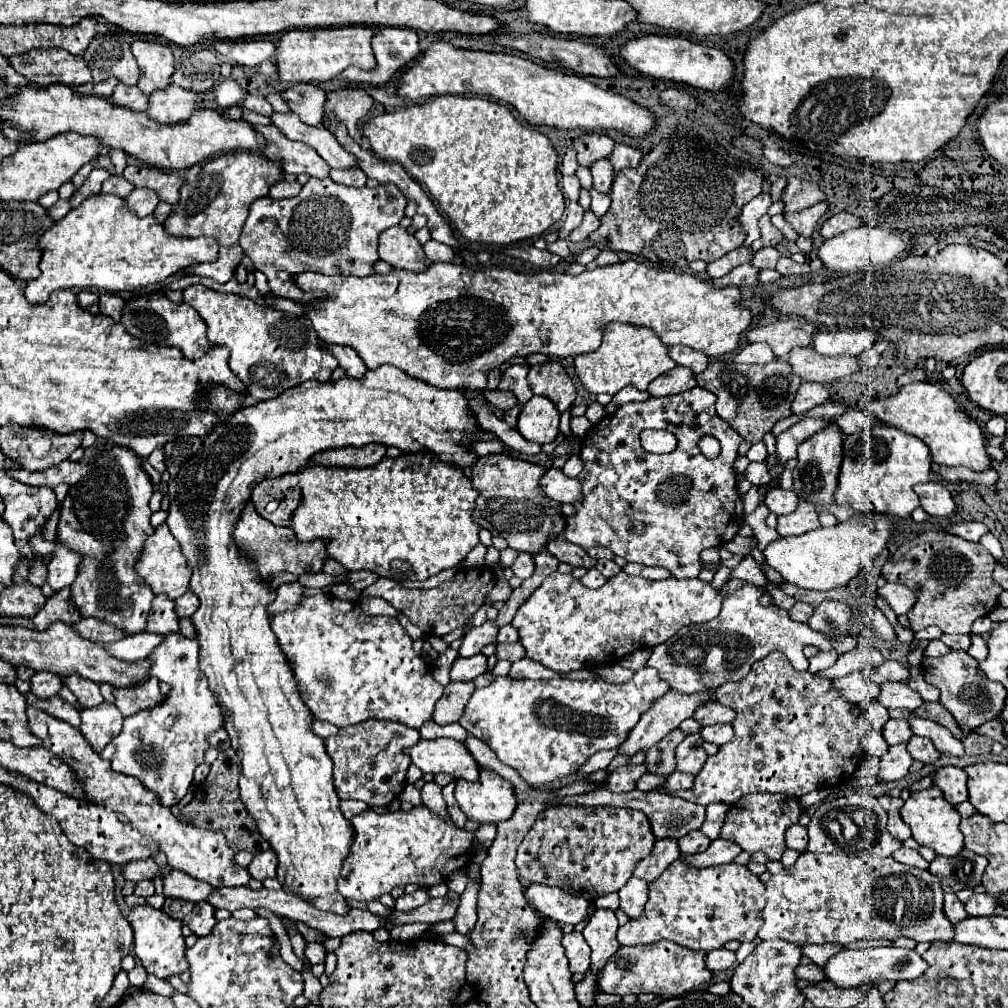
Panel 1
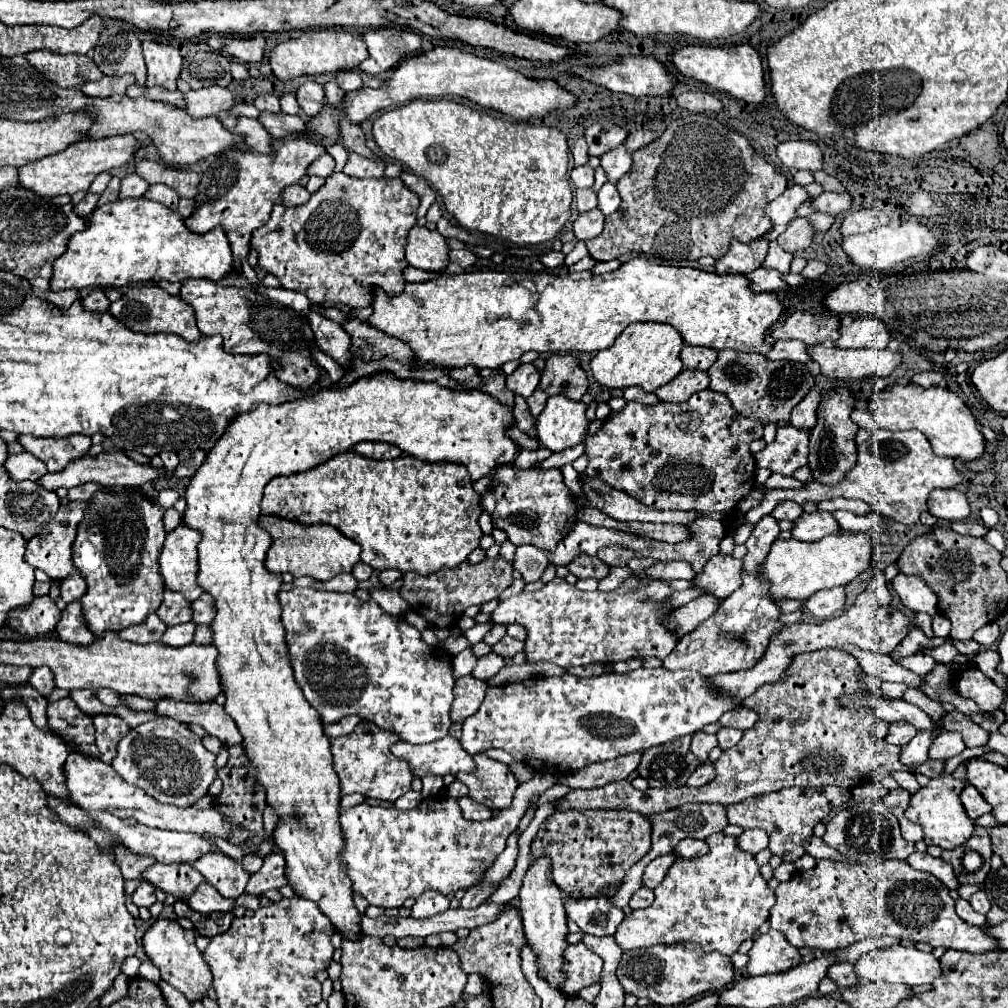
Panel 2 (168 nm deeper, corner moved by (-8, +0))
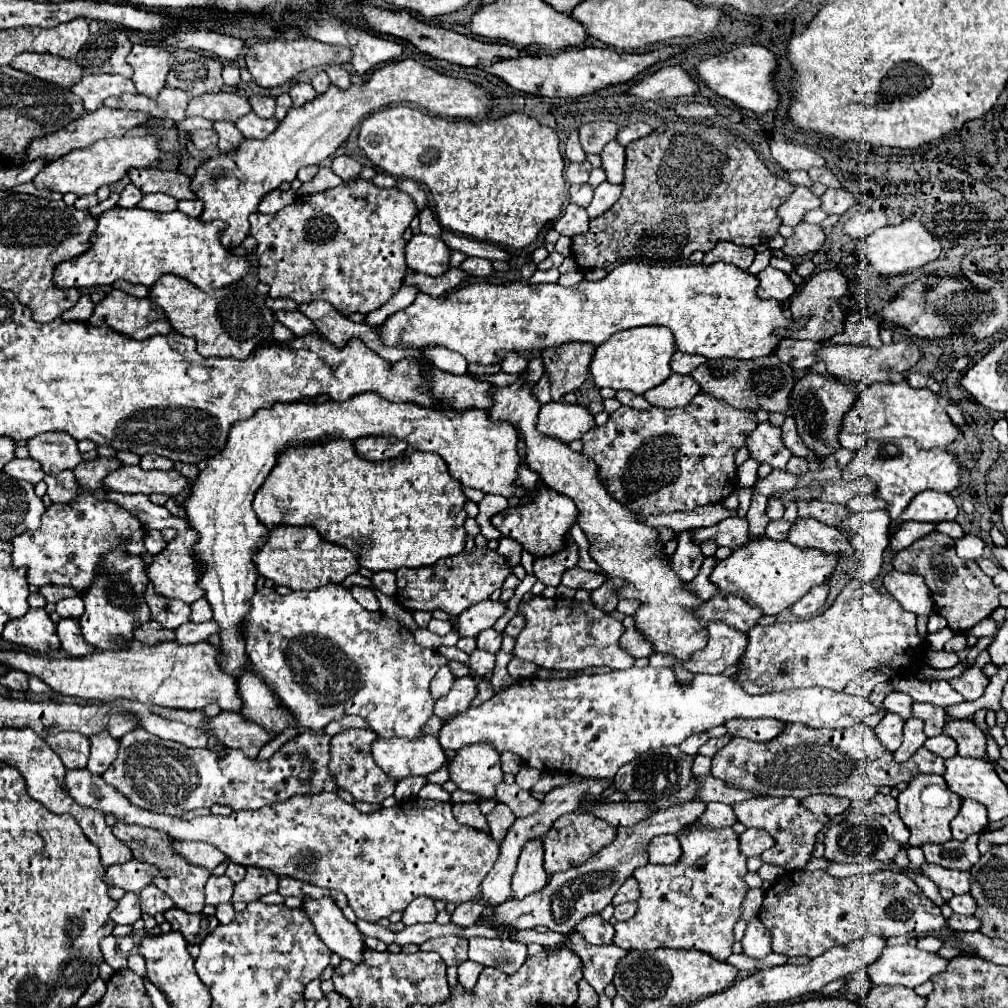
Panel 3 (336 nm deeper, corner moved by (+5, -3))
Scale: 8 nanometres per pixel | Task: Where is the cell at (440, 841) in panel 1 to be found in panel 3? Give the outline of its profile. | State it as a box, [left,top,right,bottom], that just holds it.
[66,768,500,922]

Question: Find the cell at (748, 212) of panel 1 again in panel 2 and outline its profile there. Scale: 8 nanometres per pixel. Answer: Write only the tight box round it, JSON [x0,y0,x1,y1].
[765,185,809,241]

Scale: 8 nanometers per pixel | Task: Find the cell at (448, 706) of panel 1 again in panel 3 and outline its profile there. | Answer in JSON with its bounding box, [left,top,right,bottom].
[434,676,476,720]

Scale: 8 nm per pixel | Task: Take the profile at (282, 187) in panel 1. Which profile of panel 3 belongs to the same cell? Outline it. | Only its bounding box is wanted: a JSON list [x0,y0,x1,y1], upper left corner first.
[258,190,296,214]

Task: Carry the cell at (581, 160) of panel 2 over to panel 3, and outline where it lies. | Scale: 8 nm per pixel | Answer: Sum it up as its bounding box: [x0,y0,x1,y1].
[566,132,586,162]

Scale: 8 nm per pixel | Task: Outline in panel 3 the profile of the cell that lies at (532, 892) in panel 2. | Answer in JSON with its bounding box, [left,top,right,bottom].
[512,840,548,900]

